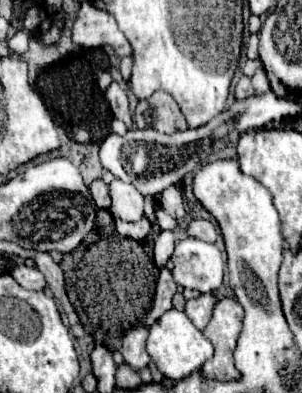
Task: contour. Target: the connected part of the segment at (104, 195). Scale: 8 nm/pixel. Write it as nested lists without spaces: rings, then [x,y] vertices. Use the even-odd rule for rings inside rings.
[[[96,179],[96,181],[92,181],[92,185],[90,185],[90,193],[92,193],[92,199],[94,199],[94,203],[96,203],[100,209],[108,209],[108,207],[110,207],[108,185],[106,185],[102,179]]]

